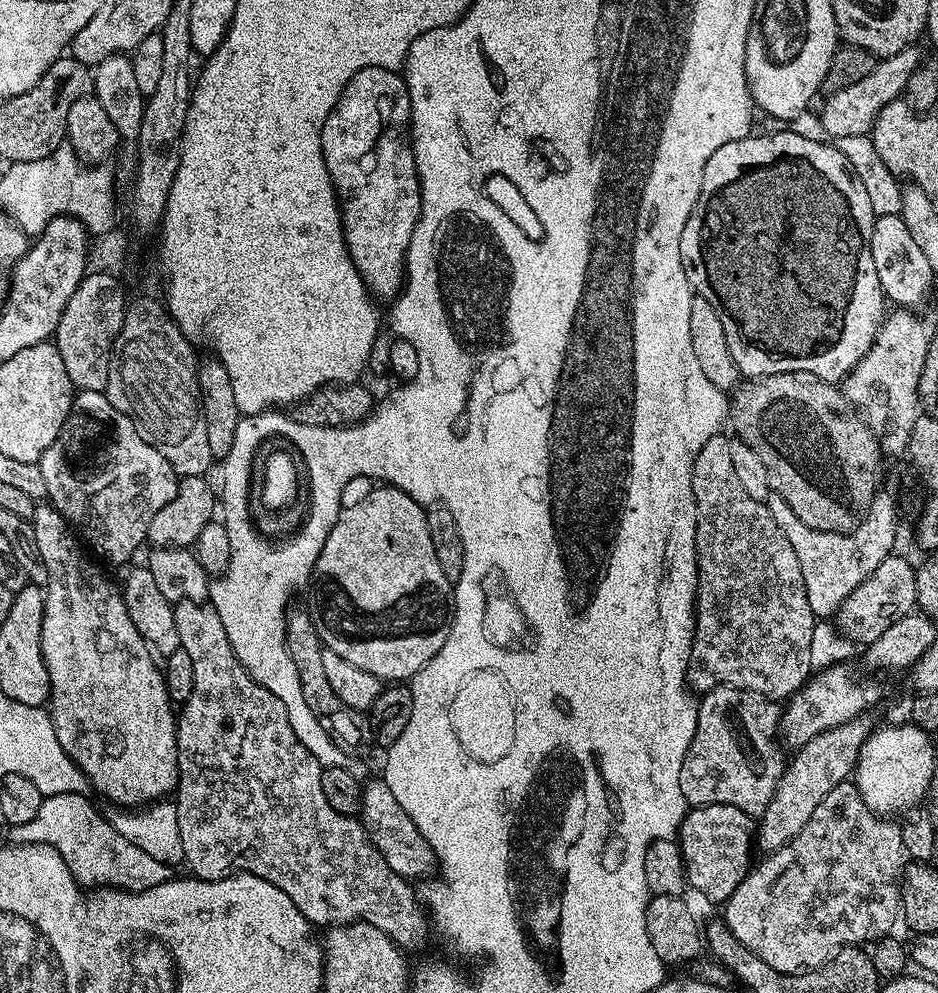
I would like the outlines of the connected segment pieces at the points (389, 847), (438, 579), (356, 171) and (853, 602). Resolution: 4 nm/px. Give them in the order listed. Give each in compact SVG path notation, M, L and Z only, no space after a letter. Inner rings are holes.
M376 778L363 785L362 806L359 821L364 826L368 840L386 858L386 866L394 870L404 880L409 882L423 881L433 875L432 867L437 867L436 850L431 842L422 834L410 814L398 806L398 798L390 794L390 786L382 778ZM423 876L428 876L424 877Z
M376 486L373 492L368 492L357 504L349 503L341 507L340 517L334 522L326 542L322 546L322 554L318 554L318 562L312 571L310 589L312 593L308 596L307 611L312 614L312 621L320 635L320 642L324 648L334 650L338 658L346 658L358 670L367 670L374 674L381 682L408 682L413 676L419 674L422 666L430 662L430 658L440 655L440 651L448 643L448 635L454 623L454 584L449 573L445 572L442 562L438 562L436 547L432 541L432 524L425 509L410 494L391 486Z
M363 68L358 70L358 74L354 74L354 78L350 78L346 90L342 90L334 110L328 115L322 126L322 154L326 158L326 170L330 170L330 178L336 188L340 205L340 219L344 221L344 241L348 246L348 253L358 270L358 274L364 280L364 285L368 287L368 291L372 293L373 297L380 302L394 299L399 292L401 295L402 289L405 287L408 247L410 246L410 238L414 234L414 226L420 217L420 180L416 176L416 159L412 153L412 145L409 140L411 118L410 94L403 75L391 68Z
M893 554L885 558L882 566L878 566L878 570L874 570L874 574L846 598L846 602L842 602L834 624L840 634L856 646L867 646L882 638L898 618L906 618L916 607L916 568L906 557Z

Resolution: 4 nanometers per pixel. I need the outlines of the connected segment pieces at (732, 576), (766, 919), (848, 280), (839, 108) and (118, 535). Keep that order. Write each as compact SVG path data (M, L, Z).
M727 435L711 436L698 450L698 458L694 458L692 471L692 489L696 503L696 633L692 639L693 657L708 656L708 676L716 684L729 684L735 688L743 688L745 692L755 692L765 700L784 702L792 697L802 685L813 675L810 662L810 642L818 621L810 610L810 602L806 602L806 586L802 582L802 566L798 566L798 554L794 554L794 546L786 542L786 534L778 530L778 522L770 514L767 503L750 498L746 490L742 490L742 482L738 482L738 474L734 474L734 462L730 459L732 440Z
M845 782L838 786L834 786L832 790L810 816L810 820L806 822L806 826L798 831L796 837L788 844L773 851L771 854L765 855L764 861L757 863L755 867L748 873L748 877L737 886L734 894L730 894L730 898L725 900L722 905L722 919L726 927L732 931L734 938L738 938L738 942L742 942L742 946L746 946L746 950L750 950L754 954L758 954L758 958L762 958L762 962L766 962L766 966L774 966L774 970L779 972L807 972L814 968L820 968L831 960L836 953L844 948L853 946L868 946L877 940L883 940L889 935L888 932L895 926L896 920L901 919L902 909L900 907L900 885L906 867L906 857L908 851L902 842L901 827L896 824L888 824L887 819L881 818L868 808L866 802L860 796L860 792L855 783Z
M792 133L750 134L741 140L726 142L726 146L721 146L714 150L714 154L710 154L696 208L686 222L686 230L682 230L680 249L686 278L693 293L706 298L710 306L714 306L722 322L722 330L726 330L726 346L730 346L730 354L738 366L741 377L755 378L783 372L809 372L823 380L840 382L868 353L886 315L886 297L878 282L878 270L874 266L874 254L870 250L872 223L876 218L871 210L870 197L866 194L865 187L852 172L847 159L839 152L835 143L824 140L811 141Z
M916 46L903 48L898 50L898 54L877 59L874 70L870 70L870 74L862 78L862 82L854 82L854 86L846 86L846 90L831 93L824 104L824 112L819 113L825 133L832 138L844 135L869 135L878 114L882 114L886 106L904 96L904 87L906 82L910 82L910 74L914 74L914 70L922 63L918 49Z
M103 392L75 393L72 409L58 438L54 438L38 463L46 482L47 499L79 533L83 543L93 553L100 552L101 561L109 560L112 564L129 563L127 560L135 554L136 547L145 543L154 514L174 498L178 483L170 462L142 435L136 421L122 414Z

